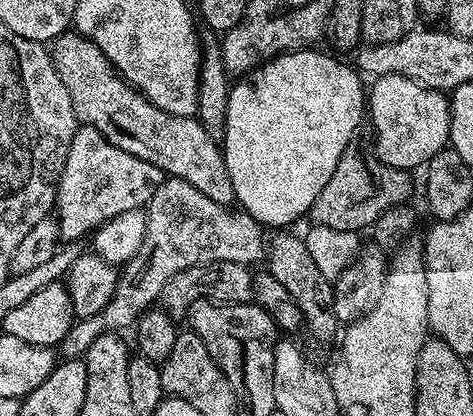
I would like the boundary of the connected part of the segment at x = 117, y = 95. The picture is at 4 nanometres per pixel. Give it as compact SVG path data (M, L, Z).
M69 29L58 36L51 44L52 64L62 77L62 85L66 85L66 93L70 93L70 101L74 105L74 113L81 124L98 129L106 141L110 141L118 149L126 149L126 153L134 153L142 161L150 161L165 176L182 181L190 181L198 193L210 197L210 201L231 208L236 203L234 181L230 181L230 173L226 169L226 161L221 144L206 129L202 129L200 120L195 117L178 117L174 113L166 113L158 109L146 96L132 87L112 67L112 63L85 35Z

